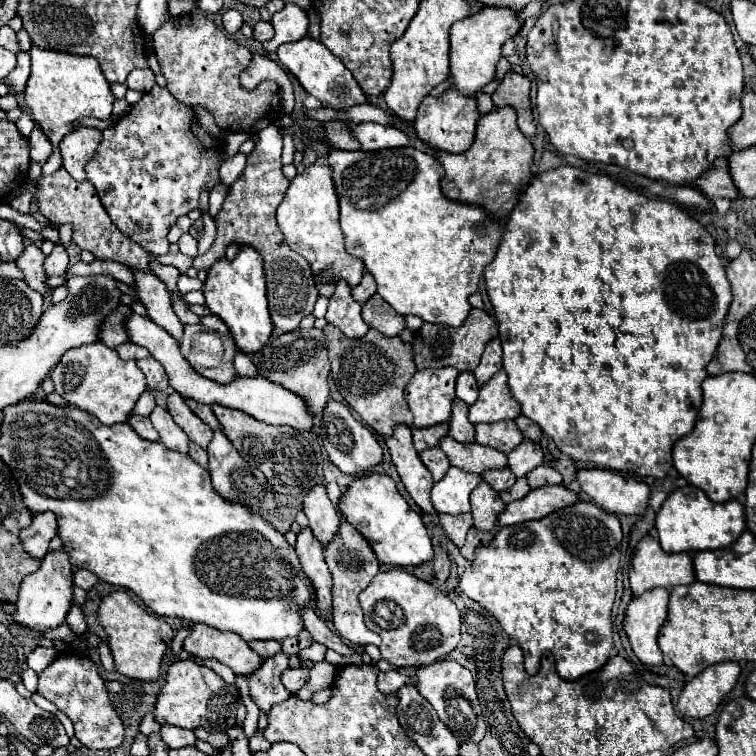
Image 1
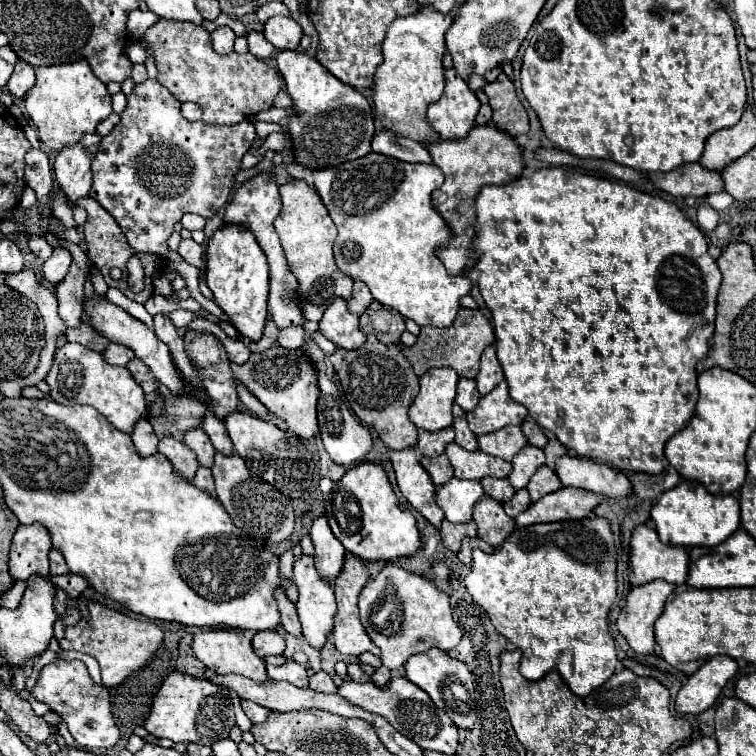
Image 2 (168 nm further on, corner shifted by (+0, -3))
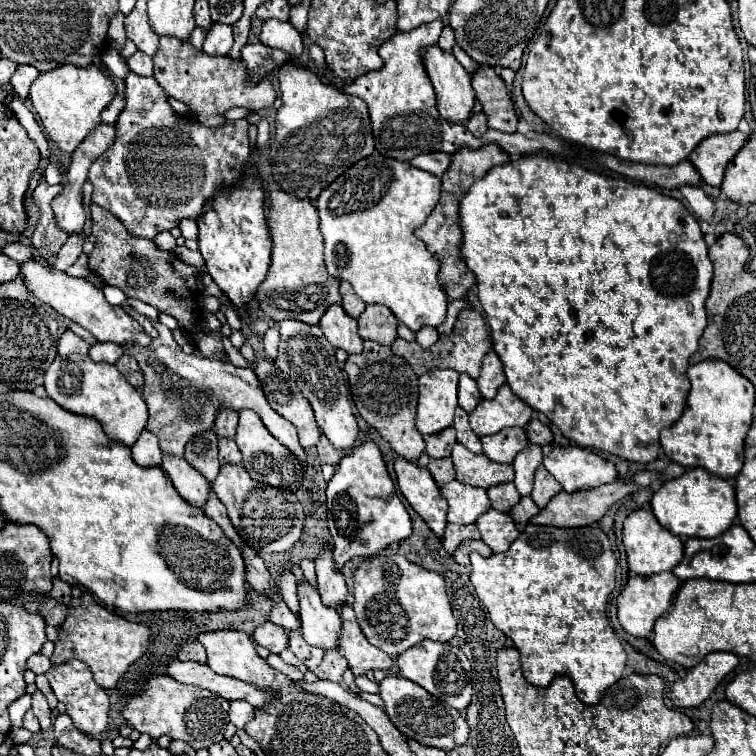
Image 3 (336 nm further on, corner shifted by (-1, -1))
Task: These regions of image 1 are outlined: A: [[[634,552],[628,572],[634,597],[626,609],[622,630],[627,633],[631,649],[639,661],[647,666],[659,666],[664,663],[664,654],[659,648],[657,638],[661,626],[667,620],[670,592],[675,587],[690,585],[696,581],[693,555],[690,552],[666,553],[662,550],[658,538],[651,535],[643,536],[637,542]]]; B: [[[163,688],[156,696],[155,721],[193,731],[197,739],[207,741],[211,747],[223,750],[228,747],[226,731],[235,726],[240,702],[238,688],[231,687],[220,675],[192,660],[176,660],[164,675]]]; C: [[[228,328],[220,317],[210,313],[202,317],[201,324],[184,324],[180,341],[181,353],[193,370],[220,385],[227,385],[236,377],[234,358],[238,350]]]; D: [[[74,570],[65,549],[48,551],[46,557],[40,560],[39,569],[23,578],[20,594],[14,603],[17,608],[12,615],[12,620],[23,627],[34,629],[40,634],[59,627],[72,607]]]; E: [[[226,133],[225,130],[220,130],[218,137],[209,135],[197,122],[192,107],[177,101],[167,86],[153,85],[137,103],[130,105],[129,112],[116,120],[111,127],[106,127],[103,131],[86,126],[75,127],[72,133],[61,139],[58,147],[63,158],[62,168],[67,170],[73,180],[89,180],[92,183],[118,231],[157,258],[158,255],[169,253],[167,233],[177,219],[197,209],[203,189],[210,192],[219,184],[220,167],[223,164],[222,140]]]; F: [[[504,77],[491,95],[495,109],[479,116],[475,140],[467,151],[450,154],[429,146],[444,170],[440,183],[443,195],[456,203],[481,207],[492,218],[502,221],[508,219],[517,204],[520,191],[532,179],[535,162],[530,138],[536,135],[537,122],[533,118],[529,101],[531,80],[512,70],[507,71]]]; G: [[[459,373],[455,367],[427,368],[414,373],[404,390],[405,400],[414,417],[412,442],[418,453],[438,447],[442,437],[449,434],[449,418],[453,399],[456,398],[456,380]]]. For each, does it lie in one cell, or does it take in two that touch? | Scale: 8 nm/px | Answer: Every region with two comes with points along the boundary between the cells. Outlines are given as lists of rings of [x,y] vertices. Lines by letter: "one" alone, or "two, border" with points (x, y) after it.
A: two, border (670, 591), (664, 587), (657, 586), (654, 589), (646, 590), (634, 596)
B: two, border (193, 731), (200, 727), (208, 732), (225, 733)
C: two, border (200, 324), (222, 334), (229, 335)
D: one
E: two, border (102, 131), (100, 141), (94, 153), (84, 166), (87, 179)
F: two, border (495, 108), (510, 106), (515, 111), (516, 125), (529, 138)
G: two, border (447, 422), (430, 426), (414, 427)

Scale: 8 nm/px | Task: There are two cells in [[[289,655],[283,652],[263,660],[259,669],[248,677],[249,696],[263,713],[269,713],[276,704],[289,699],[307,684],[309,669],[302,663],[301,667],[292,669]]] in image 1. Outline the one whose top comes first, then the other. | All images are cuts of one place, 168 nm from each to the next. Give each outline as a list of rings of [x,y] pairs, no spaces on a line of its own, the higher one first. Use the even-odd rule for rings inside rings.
[[[277,653],[263,660],[261,667],[248,677],[248,693],[259,711],[267,714],[276,703],[291,697],[292,693],[281,684],[281,674],[290,668],[288,658],[286,653]]]
[[[303,663],[299,669],[287,668],[285,671],[283,671],[283,674],[281,674],[282,686],[287,688],[287,690],[289,690],[289,693],[292,693],[293,695],[302,689],[302,687],[307,684],[308,680],[309,669],[305,667],[305,664]]]

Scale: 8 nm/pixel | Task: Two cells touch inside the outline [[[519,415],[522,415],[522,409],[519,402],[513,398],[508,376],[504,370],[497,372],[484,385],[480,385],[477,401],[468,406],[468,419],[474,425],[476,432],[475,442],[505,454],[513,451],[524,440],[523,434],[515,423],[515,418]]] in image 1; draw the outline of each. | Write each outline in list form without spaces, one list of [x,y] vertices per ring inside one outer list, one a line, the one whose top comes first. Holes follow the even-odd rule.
[[[504,370],[497,372],[484,385],[480,385],[477,401],[468,406],[468,419],[474,426],[515,420],[519,415],[522,415],[522,409],[519,402],[513,398]]]
[[[515,420],[497,421],[491,424],[475,425],[475,442],[485,447],[508,454],[523,442],[524,436],[517,428]]]

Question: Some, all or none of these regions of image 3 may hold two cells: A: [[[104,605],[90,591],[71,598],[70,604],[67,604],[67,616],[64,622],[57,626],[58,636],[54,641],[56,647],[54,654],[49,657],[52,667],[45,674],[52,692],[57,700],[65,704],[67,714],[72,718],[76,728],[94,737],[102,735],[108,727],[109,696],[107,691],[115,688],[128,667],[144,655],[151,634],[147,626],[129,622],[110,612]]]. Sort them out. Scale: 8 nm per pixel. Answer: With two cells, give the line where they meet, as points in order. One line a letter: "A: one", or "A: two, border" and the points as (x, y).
A: two, border (52, 665), (63, 663), (73, 658), (80, 659), (89, 669), (93, 681), (106, 691)

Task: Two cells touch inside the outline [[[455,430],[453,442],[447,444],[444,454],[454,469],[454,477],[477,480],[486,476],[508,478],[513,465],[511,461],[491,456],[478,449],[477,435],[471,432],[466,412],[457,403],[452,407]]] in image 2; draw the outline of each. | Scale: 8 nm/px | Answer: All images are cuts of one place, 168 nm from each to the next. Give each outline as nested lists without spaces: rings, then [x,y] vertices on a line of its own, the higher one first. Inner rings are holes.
[[[457,403],[452,407],[454,422],[452,428],[455,430],[454,441],[465,450],[475,451],[478,449],[477,435],[471,432],[466,420],[466,412]]]
[[[455,441],[447,444],[444,454],[453,466],[454,477],[460,479],[480,481],[486,476],[508,478],[513,468],[511,461],[491,456],[479,449],[465,450]]]

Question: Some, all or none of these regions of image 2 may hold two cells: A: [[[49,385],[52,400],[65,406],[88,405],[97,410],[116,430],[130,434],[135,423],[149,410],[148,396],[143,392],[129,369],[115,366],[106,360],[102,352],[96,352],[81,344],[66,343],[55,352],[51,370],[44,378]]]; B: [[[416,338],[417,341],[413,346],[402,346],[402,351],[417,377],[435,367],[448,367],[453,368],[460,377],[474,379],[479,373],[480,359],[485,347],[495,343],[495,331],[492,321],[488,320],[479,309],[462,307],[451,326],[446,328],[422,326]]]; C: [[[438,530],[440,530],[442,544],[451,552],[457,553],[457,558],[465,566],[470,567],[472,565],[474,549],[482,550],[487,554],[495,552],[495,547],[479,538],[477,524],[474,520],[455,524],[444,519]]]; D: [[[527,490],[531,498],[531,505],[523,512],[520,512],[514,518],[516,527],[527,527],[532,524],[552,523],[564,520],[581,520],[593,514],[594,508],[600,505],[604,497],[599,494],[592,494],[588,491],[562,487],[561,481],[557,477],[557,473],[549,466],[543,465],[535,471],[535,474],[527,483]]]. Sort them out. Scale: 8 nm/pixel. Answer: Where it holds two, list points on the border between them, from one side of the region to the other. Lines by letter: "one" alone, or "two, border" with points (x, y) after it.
A: one
B: one
C: two, border (478, 535), (466, 536), (461, 541), (458, 553)
D: two, border (562, 487), (545, 493), (539, 499), (532, 502)

